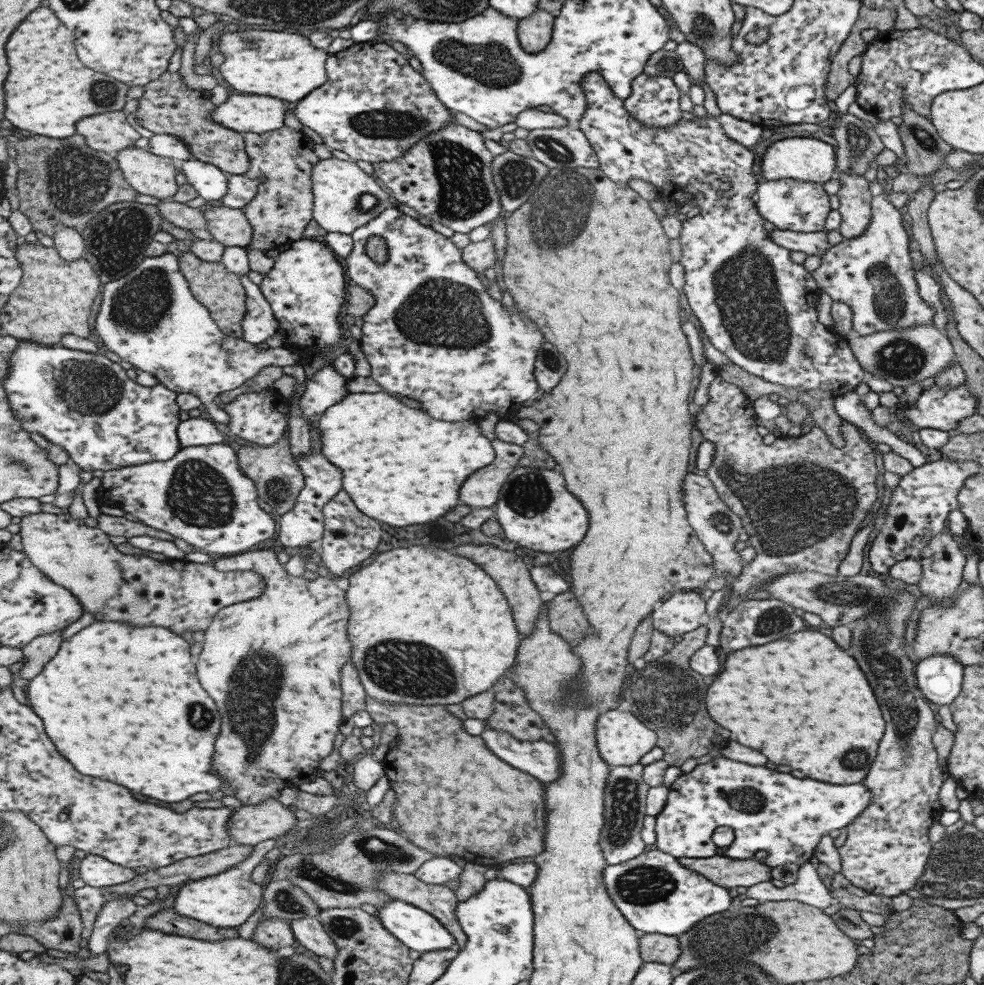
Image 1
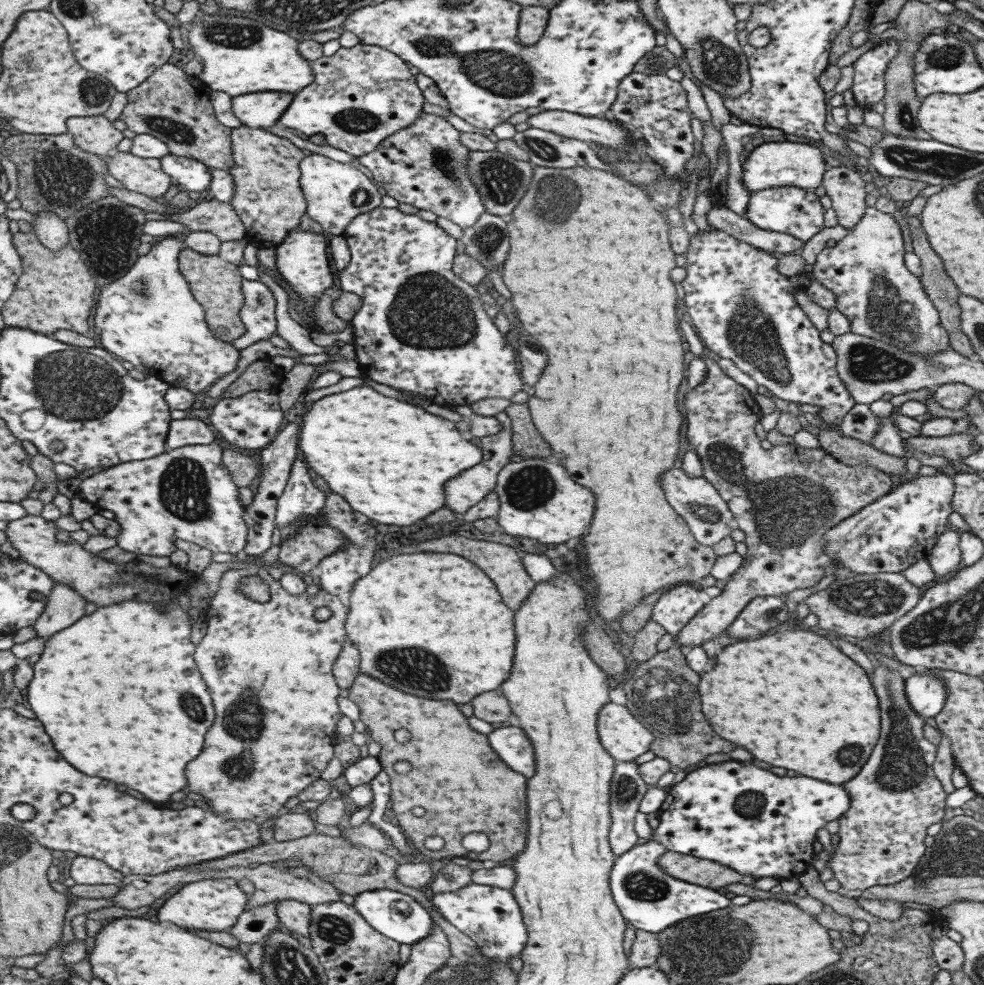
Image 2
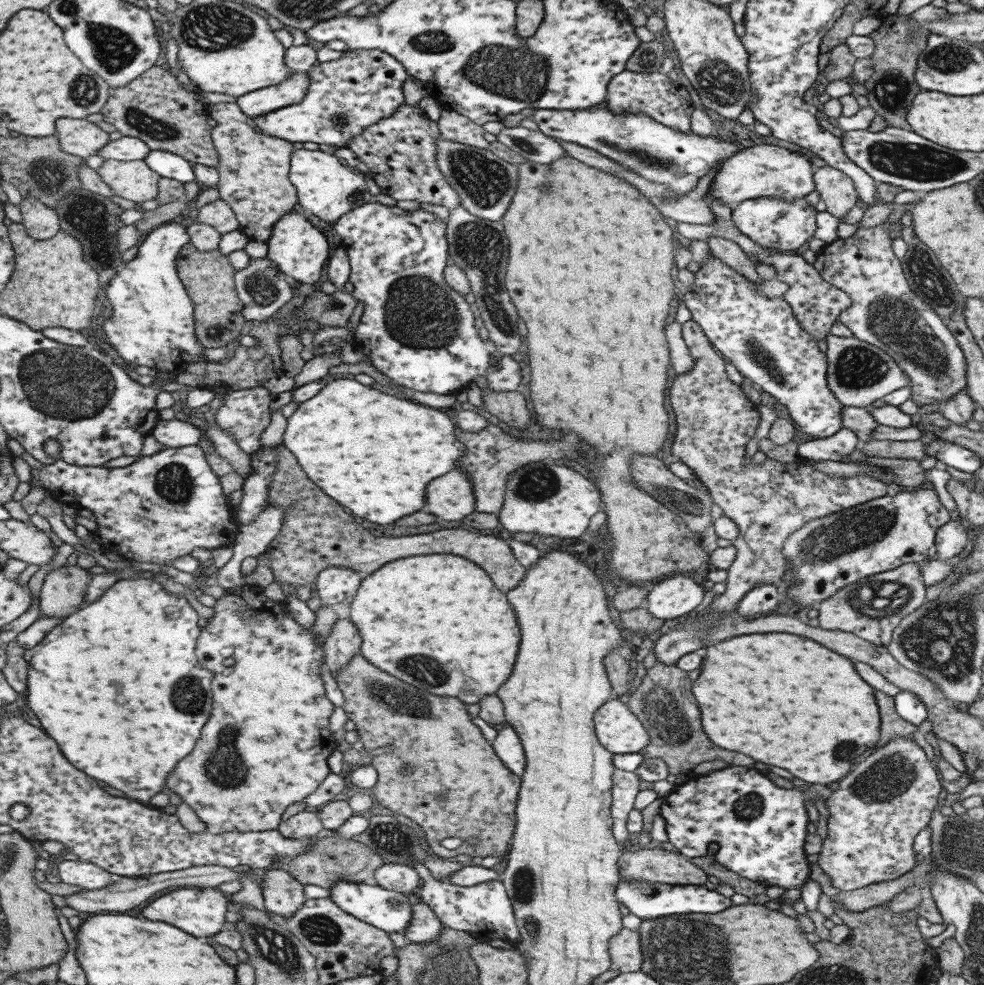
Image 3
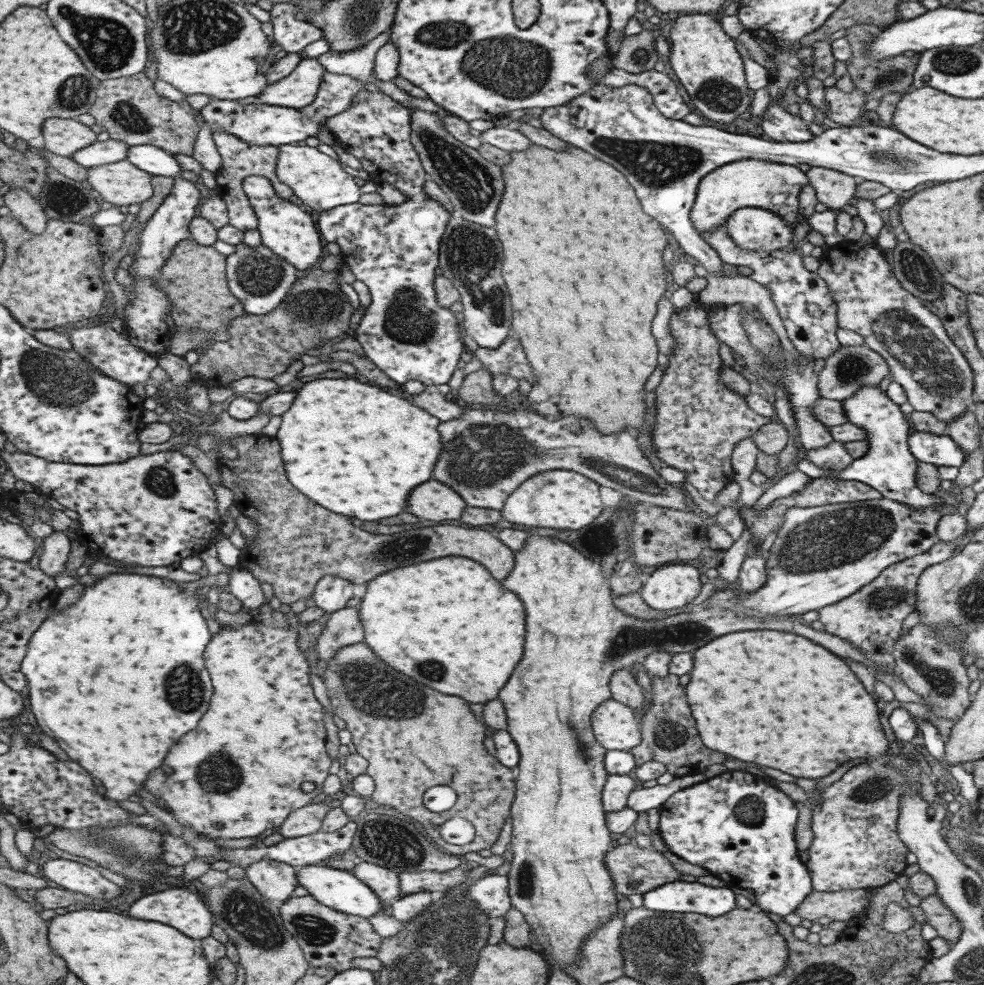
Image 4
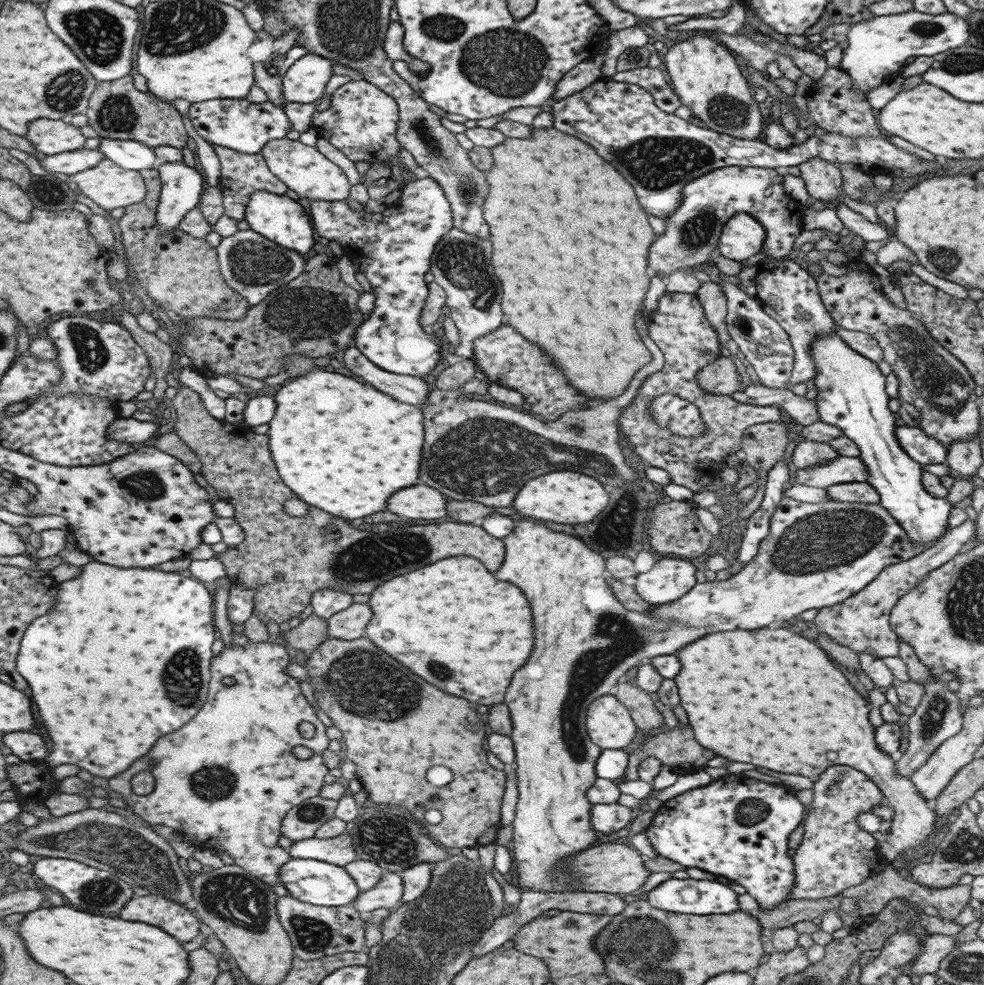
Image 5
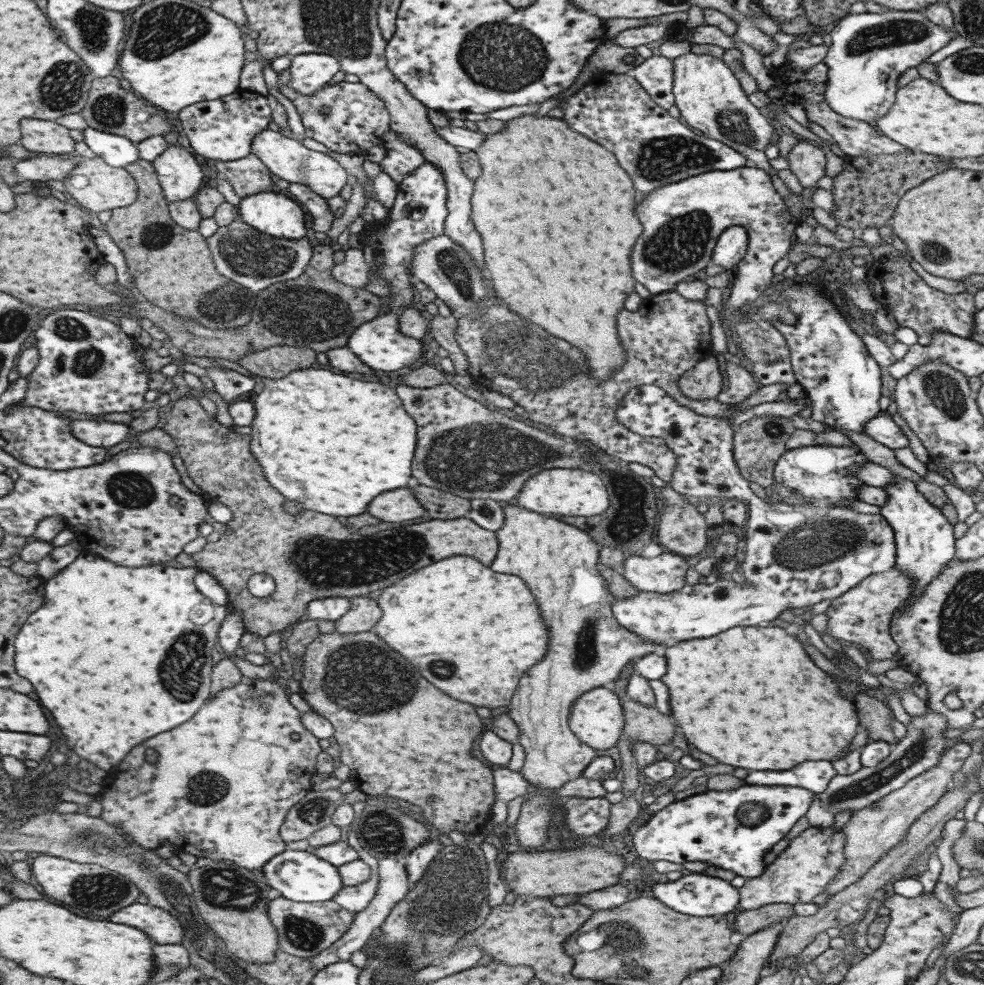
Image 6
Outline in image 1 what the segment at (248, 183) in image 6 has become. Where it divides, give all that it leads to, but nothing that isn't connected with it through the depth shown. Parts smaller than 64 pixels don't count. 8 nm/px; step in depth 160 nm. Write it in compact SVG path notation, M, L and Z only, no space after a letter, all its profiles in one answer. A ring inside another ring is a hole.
M285 125L274 131L257 134L246 132L242 134L244 151L248 158L248 169L242 176L249 179L263 177L264 180L257 186L255 198L242 209L247 223L250 224L252 235L247 246L249 270L259 272L263 276L267 274L274 265L272 260L267 260L265 252L274 250L282 244L292 243L303 238L305 226L312 220L312 196L311 195L311 167L319 160L314 153L313 143L305 137L301 131L291 129Z

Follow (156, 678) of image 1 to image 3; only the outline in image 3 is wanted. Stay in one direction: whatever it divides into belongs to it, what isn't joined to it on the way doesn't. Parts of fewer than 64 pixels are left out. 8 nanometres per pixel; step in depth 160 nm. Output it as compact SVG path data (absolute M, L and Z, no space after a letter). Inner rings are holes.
M147 577L121 579L110 588L111 590L107 590L97 602L89 604L77 614L68 616L65 622L58 624L37 646L28 649L25 658L30 662L31 668L35 668L37 672L29 672L29 696L26 700L33 708L33 712L41 718L45 730L61 744L61 750L65 752L65 756L69 756L69 760L73 760L73 764L77 764L77 768L89 772L89 776L103 780L107 785L122 791L125 797L148 804L149 799L163 788L167 772L177 764L177 760L187 756L195 746L199 730L205 724L211 710L212 693L209 690L211 674L208 670L203 670L193 656L193 646L199 636L198 612L187 604L181 594L168 593L159 583Z

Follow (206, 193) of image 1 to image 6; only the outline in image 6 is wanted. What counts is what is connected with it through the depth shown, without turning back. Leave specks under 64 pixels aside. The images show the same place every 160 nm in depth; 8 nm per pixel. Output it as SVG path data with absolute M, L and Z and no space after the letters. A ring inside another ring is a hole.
M87 127L82 131L84 142L97 157L119 168L127 168L140 158L140 149L129 138L96 128Z

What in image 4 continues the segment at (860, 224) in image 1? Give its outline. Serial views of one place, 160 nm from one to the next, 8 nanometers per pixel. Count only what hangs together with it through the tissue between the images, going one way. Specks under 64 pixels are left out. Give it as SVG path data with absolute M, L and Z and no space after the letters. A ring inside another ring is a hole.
M809 167L806 176L818 202L829 210L840 210L853 198L856 188L853 176L821 167Z

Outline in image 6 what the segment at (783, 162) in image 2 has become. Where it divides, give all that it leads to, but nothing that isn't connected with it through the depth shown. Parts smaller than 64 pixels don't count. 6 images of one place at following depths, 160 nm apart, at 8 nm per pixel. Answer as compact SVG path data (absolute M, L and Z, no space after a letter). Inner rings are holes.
M755 166L709 171L689 176L645 194L635 206L635 216L643 226L641 236L629 252L631 278L650 295L669 292L687 276L703 270L716 240L725 229L737 226L747 235L747 252L736 264L737 272L725 302L717 309L723 315L753 302L770 284L771 268L796 242L793 230L800 224L793 218L773 189L770 176Z

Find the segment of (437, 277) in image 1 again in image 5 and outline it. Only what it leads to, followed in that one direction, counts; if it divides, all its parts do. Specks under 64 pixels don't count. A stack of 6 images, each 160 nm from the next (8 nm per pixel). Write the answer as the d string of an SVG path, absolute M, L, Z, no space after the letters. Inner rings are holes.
M429 177L421 178L421 180L416 180L414 178L407 180L406 186L401 189L401 196L399 196L397 202L393 203L391 206L387 206L387 208L381 213L369 214L364 210L354 212L353 210L349 209L348 204L345 201L323 202L323 200L305 200L303 204L307 210L307 214L310 216L315 235L325 238L328 241L337 242L337 244L339 244L343 249L345 256L351 260L352 266L355 268L355 270L361 271L363 273L363 276L369 281L370 288L374 290L375 300L373 304L373 310L371 310L371 312L365 316L364 322L359 325L356 331L352 334L353 346L357 347L357 350L369 362L373 363L375 366L377 366L377 368L381 368L381 370L386 370L387 372L393 374L409 375L412 377L421 377L425 376L425 374L429 374L429 372L435 368L435 364L437 364L437 360L440 355L439 346L441 343L438 339L439 335L433 334L431 330L419 325L422 306L424 305L424 300L428 291L426 283L423 281L423 275L429 270L428 264L435 246L440 242L442 236L452 229L451 210L449 204L447 203L447 199L444 198L441 188L437 185L437 181L431 180Z

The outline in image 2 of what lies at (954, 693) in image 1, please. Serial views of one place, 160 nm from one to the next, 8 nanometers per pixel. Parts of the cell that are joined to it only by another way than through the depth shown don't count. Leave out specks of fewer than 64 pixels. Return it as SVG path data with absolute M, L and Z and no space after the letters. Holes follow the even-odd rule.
M927 673L904 679L904 684L905 697L911 710L921 719L935 717L947 698L947 687L943 680L933 673Z

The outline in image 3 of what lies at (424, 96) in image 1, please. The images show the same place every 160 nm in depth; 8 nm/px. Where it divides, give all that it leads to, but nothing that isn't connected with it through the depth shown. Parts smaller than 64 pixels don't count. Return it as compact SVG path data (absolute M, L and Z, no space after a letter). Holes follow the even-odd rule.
M345 49L342 56L329 62L317 62L306 73L310 78L305 96L301 102L278 108L277 110L254 116L249 120L258 132L273 138L287 140L287 142L315 142L315 144L329 144L329 146L346 147L350 138L360 135L365 127L377 122L381 117L389 116L403 104L401 85L408 78L402 64L397 62L389 53L377 49Z

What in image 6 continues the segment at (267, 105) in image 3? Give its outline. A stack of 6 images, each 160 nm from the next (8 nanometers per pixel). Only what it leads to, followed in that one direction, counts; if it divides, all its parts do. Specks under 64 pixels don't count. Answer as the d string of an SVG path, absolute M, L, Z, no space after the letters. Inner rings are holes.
M308 52L292 55L287 69L289 86L300 95L312 95L328 84L340 66L339 61L332 56Z

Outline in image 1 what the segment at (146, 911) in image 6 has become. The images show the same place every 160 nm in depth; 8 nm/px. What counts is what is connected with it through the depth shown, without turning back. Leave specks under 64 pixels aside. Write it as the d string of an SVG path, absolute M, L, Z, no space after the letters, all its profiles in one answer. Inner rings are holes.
M273 839L258 842L251 854L233 868L188 881L177 892L172 909L181 916L193 918L217 928L237 928L243 924L260 904L263 886L255 884L250 878L252 870L262 862L263 855L273 848Z

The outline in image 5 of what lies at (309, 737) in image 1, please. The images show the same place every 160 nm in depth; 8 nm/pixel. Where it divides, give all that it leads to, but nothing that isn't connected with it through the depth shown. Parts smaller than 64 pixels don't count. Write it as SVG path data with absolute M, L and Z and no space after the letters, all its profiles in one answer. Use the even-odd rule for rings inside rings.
M271 638L263 642L248 641L244 646L223 647L216 657L211 658L209 666L209 704L205 704L205 708L201 708L201 712L197 712L197 716L193 716L181 732L171 732L169 736L157 740L143 760L125 770L125 774L109 781L112 790L122 795L122 800L132 809L135 817L143 819L149 827L155 824L169 826L174 831L183 832L197 845L207 843L211 848L225 852L235 865L264 882L271 890L274 884L280 884L278 872L288 859L287 852L277 845L281 821L290 808L318 796L328 772L321 760L323 750L330 747L325 737L326 728L301 695L297 680L285 674L285 668L292 662L292 654ZM226 678L233 678L235 684L225 686L223 680ZM301 722L311 723L315 727L312 738L301 738L298 732ZM295 746L307 748L308 757L295 758L291 752ZM151 758L155 760L151 770L153 792L139 796L131 790L131 778L149 768Z

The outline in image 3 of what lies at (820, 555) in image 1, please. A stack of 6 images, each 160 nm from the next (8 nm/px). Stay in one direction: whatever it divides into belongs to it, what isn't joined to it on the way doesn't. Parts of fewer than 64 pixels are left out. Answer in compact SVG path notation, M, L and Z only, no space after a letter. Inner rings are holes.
M687 320L687 322L681 323L680 333L693 359L693 366L687 372L671 377L671 384L667 390L667 400L669 400L673 416L675 416L675 434L673 434L669 450L674 459L686 464L695 478L705 486L712 503L717 504L723 515L736 524L739 536L745 540L745 548L737 548L735 562L732 562L726 570L727 577L724 582L726 589L720 595L711 597L709 608L705 608L703 613L700 613L700 618L689 626L678 626L675 630L666 630L653 643L652 653L656 661L663 665L673 665L688 652L703 648L702 640L710 629L708 620L712 619L713 615L726 615L729 611L735 611L736 604L741 600L741 597L756 584L774 584L780 588L789 586L791 583L794 584L794 579L785 576L785 572L788 570L788 560L784 560L781 556L780 548L783 541L788 539L788 536L803 523L831 513L845 511L846 508L885 496L888 487L874 478L860 474L845 478L827 476L820 470L808 466L805 458L798 460L796 457L793 462L784 464L770 459L766 459L760 464L754 464L753 460L749 460L748 466L741 467L745 455L745 443L753 436L759 422L757 406L744 395L740 385L727 379L723 370L723 359L719 357L719 352L712 347L695 322Z

